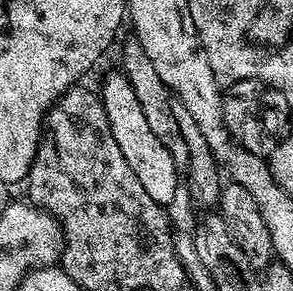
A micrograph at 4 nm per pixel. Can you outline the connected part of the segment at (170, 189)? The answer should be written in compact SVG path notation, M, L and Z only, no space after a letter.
M121 72L110 74L100 85L104 112L108 112L108 124L112 124L112 136L116 136L116 144L120 144L120 152L124 152L124 160L132 164L136 172L136 180L144 187L144 192L152 196L159 206L169 207L169 202L180 194L180 167L174 163L168 148L156 140L144 111L140 109L140 100L132 88L132 84Z

